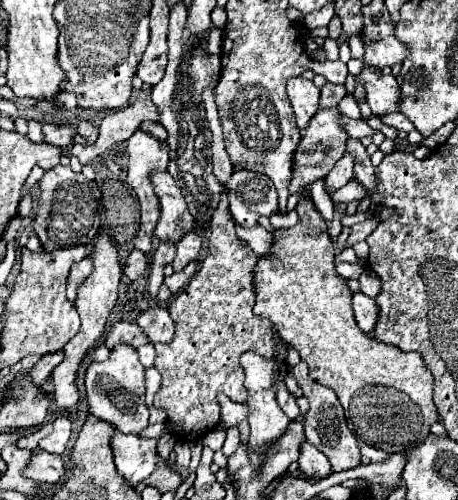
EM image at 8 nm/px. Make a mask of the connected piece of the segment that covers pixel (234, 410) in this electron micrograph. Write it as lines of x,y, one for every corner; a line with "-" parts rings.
226,395
218,399
222,405
222,427
236,427
242,421
248,419
248,405
246,403
234,403

